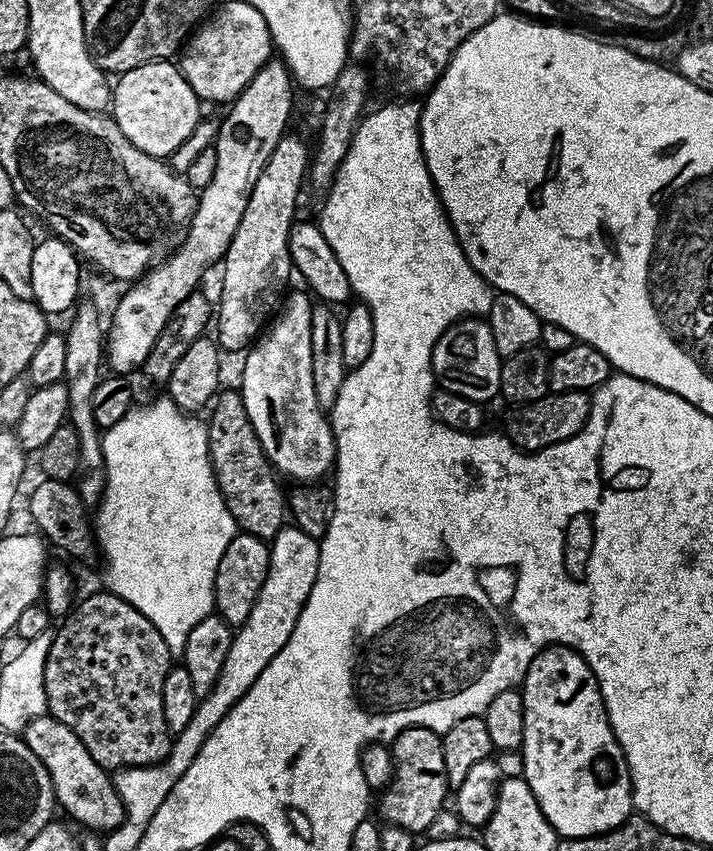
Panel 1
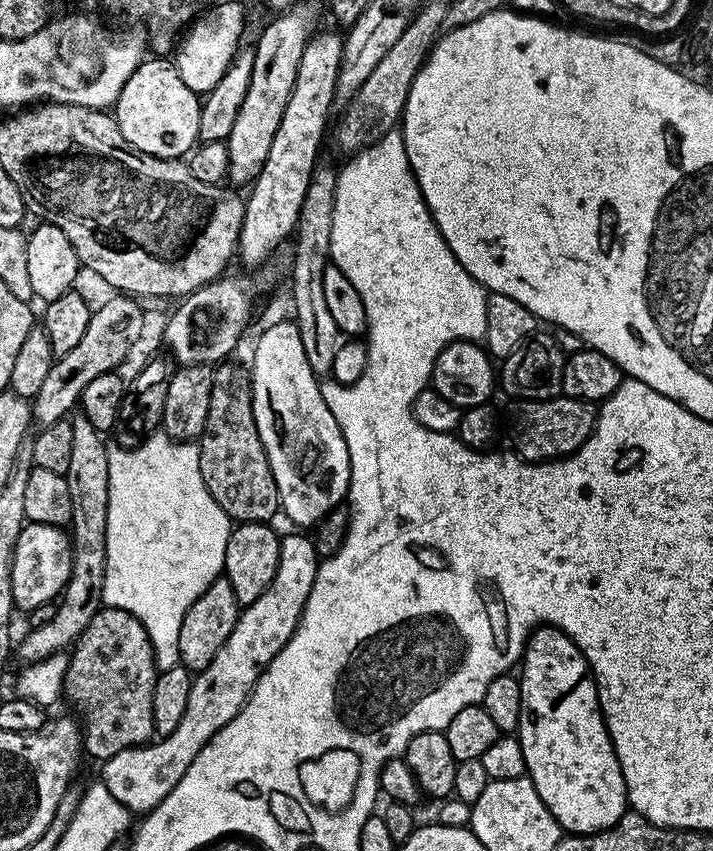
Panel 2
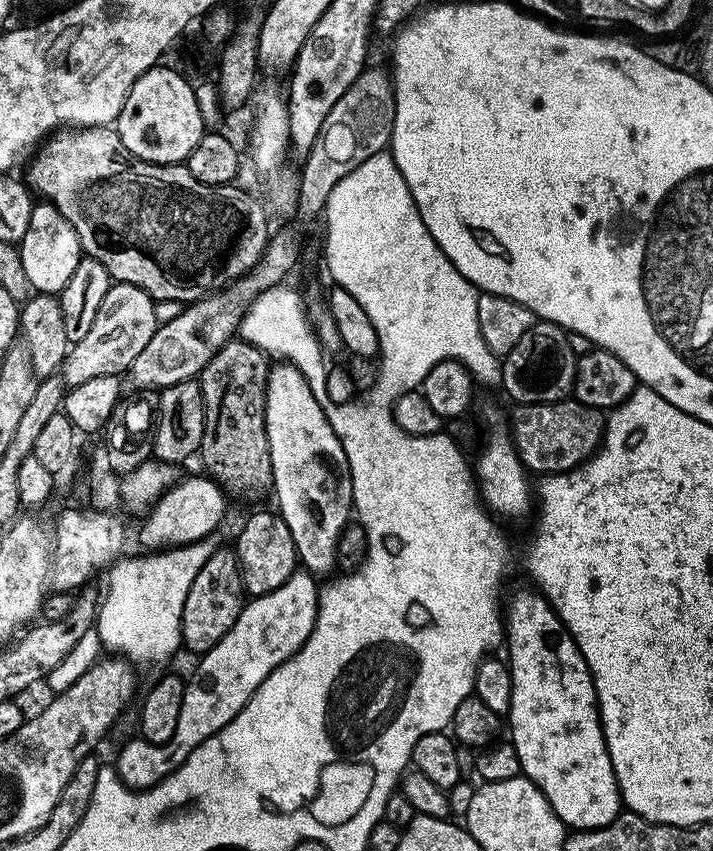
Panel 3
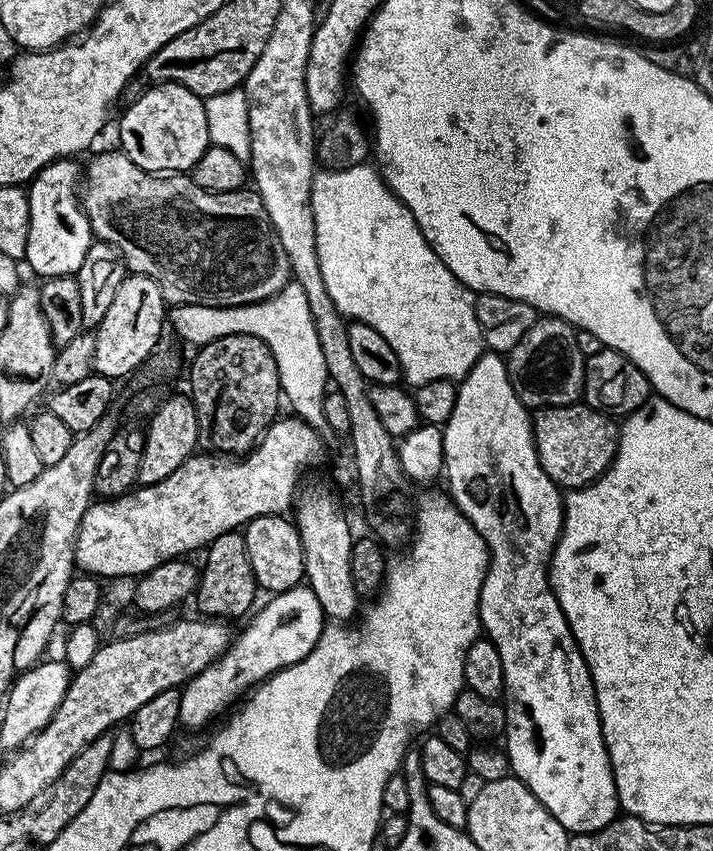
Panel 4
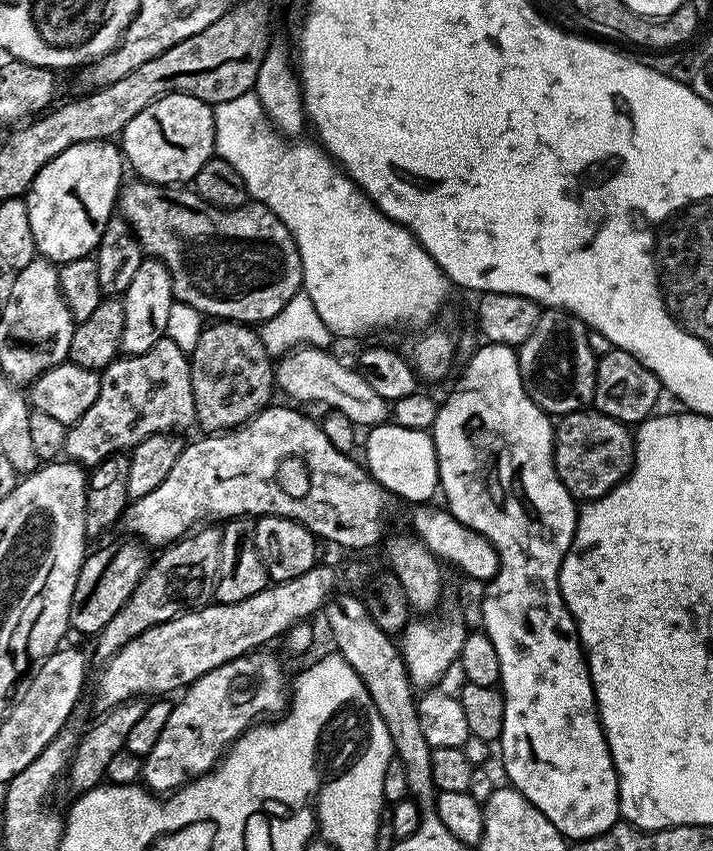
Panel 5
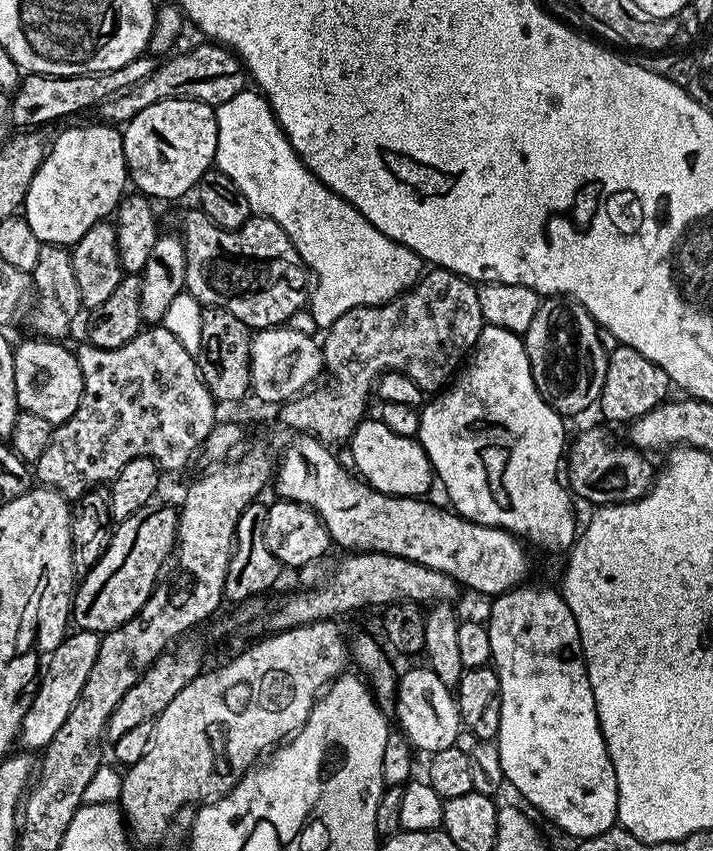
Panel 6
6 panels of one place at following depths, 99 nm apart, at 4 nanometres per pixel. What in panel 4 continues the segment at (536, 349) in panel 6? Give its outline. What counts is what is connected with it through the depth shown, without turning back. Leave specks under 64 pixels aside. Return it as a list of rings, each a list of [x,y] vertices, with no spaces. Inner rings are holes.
[[[559,318],[537,319],[536,324],[526,330],[526,338],[522,338],[522,342],[518,342],[518,346],[514,346],[506,356],[508,377],[514,386],[514,394],[518,394],[524,407],[529,410],[577,403],[584,394],[585,359],[582,350],[578,350],[576,328],[573,325]]]

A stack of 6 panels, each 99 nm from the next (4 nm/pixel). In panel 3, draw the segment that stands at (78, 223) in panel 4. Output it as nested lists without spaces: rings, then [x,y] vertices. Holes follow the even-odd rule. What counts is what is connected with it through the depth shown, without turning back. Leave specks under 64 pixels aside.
[[[47,202],[37,203],[33,207],[30,226],[26,226],[26,234],[20,239],[18,247],[29,289],[40,294],[59,294],[66,282],[70,282],[70,274],[74,274],[82,258],[80,239],[74,226],[70,226],[57,208]]]

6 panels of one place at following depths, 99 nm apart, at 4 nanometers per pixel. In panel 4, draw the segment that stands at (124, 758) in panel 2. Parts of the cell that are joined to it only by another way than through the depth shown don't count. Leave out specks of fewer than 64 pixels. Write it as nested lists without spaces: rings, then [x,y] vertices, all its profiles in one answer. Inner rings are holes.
[[[307,586],[291,588],[275,593],[269,600],[272,601],[247,621],[249,624],[241,630],[240,636],[238,632],[228,649],[213,664],[206,666],[206,670],[183,685],[180,711],[180,724],[183,727],[202,727],[239,692],[247,693],[255,689],[256,685],[264,683],[275,672],[294,666],[294,662],[302,662],[302,658],[314,650],[326,627],[326,617],[322,606],[318,606],[318,598],[314,598],[314,590]]]

